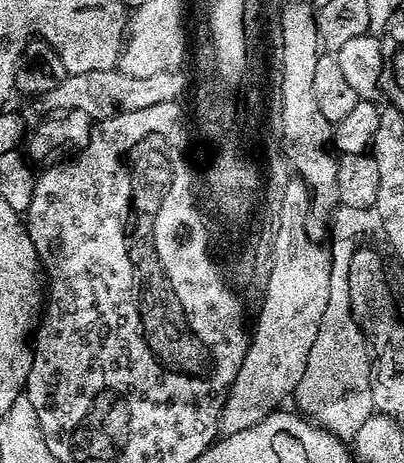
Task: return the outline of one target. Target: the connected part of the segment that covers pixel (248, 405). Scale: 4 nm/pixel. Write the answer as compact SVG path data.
M292 177L286 185L286 192L282 200L281 214L279 214L279 226L276 229L276 237L273 243L273 259L271 276L268 280L266 293L260 301L260 311L256 317L254 333L251 332L246 357L234 377L234 381L228 387L228 393L224 396L224 404L220 406L219 430L224 433L250 429L258 421L262 421L268 415L277 410L276 407L286 396L291 396L298 385L306 367L306 359L310 353L311 344L316 339L322 311L327 304L328 290L330 286L331 260L329 250L313 241L306 227L308 211L312 209L311 189L308 184L299 177Z

